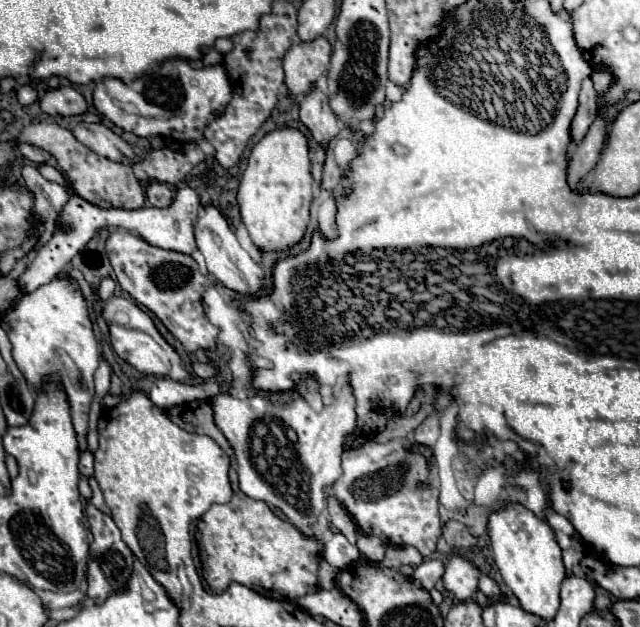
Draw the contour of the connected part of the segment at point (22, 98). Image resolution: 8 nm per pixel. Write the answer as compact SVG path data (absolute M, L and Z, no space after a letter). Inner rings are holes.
M22 85L16 91L17 99L23 106L29 106L38 99L38 95L36 95L36 91L30 87L30 85Z

